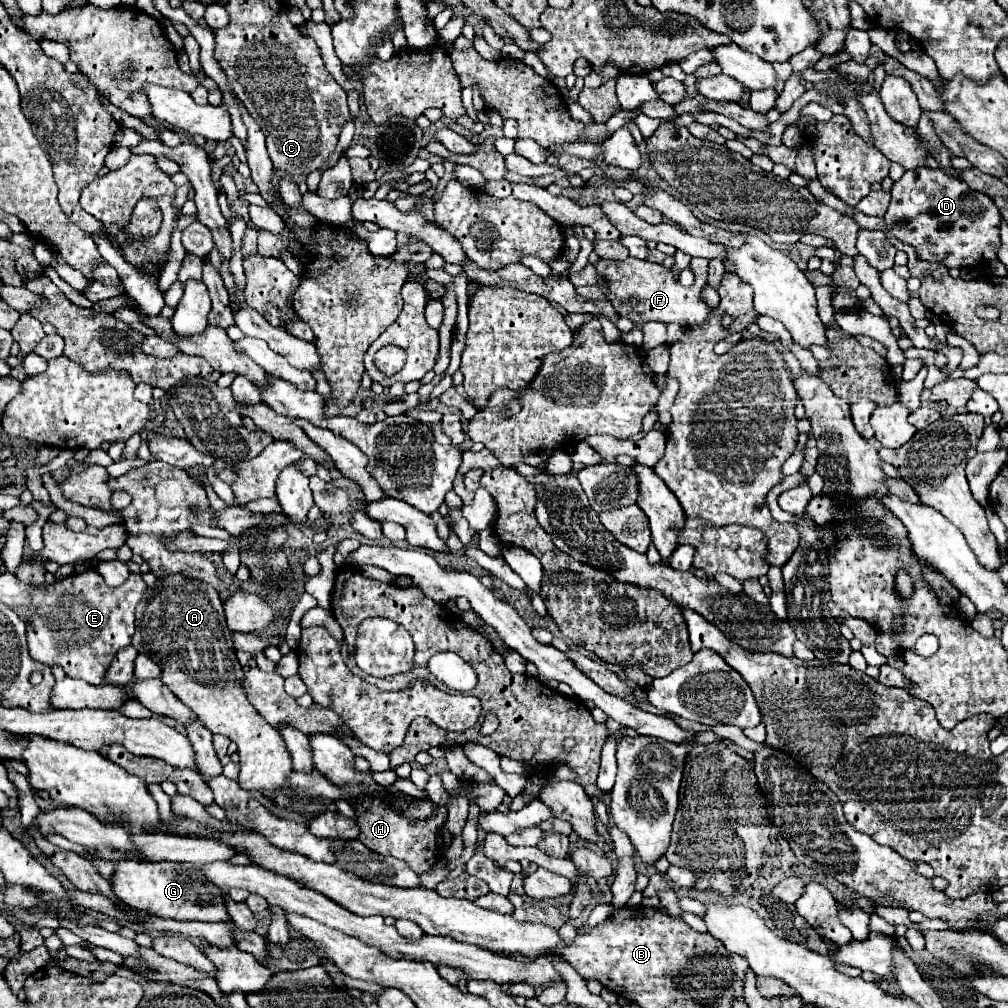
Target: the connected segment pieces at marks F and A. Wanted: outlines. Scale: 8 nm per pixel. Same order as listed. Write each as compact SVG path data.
M628 257L624 261L612 261L612 259L598 259L594 263L598 275L604 279L606 299L614 305L616 313L622 317L628 317L635 327L629 332L622 333L621 339L634 347L640 347L643 343L642 325L648 321L662 321L662 323L678 323L678 325L694 325L702 323L710 307L700 299L700 291L706 285L708 271L702 267L702 275L696 275L696 281L692 287L682 287L678 281L672 279L672 273L664 269L658 263L652 261L640 261L634 257Z
M170 575L148 587L136 607L136 633L132 645L138 653L152 655L162 663L162 683L188 705L212 731L226 735L240 749L238 783L248 791L278 791L292 773L292 761L282 745L282 735L258 713L242 689L242 665L234 657L232 633L226 629L222 601L208 583Z

